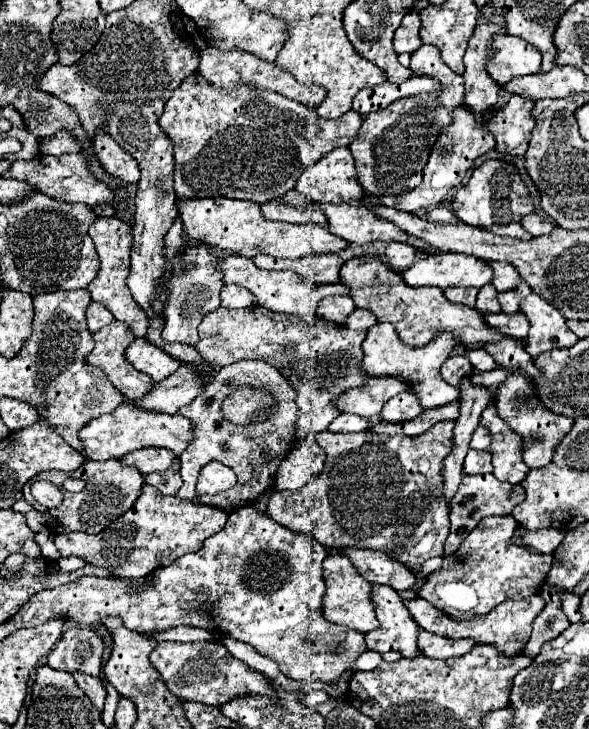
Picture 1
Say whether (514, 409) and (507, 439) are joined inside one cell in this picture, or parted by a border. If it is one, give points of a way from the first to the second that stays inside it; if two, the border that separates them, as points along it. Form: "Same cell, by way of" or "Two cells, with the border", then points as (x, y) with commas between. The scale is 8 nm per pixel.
Two cells, with the border (492, 402), (501, 420), (508, 424), (513, 432), (523, 437), (525, 445), (523, 460), (532, 469)

